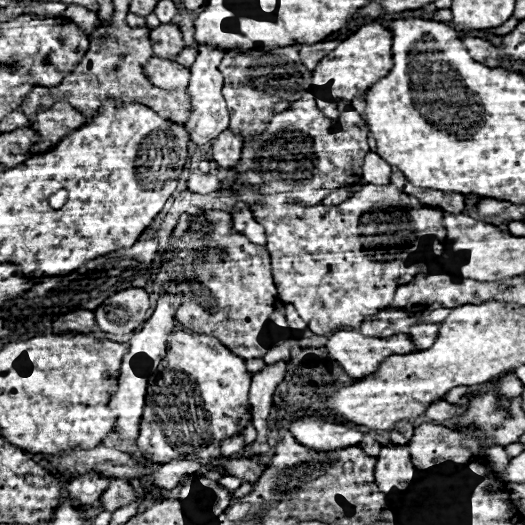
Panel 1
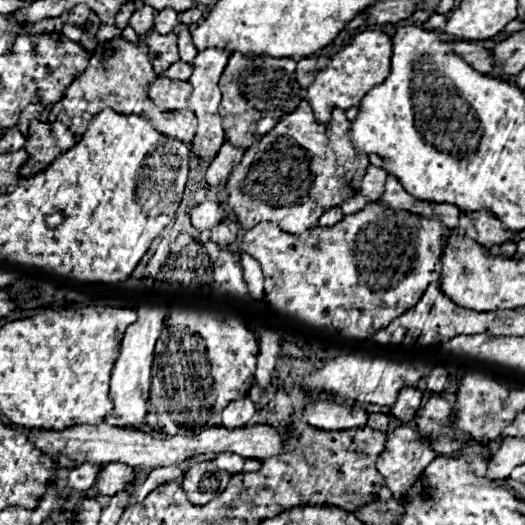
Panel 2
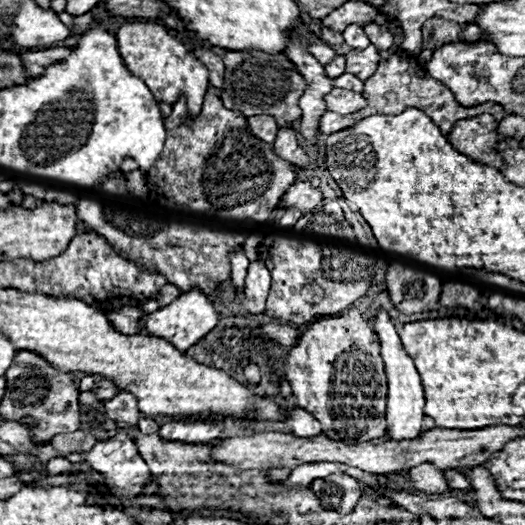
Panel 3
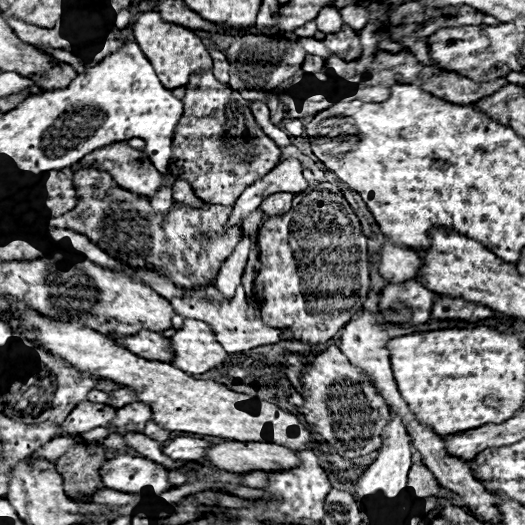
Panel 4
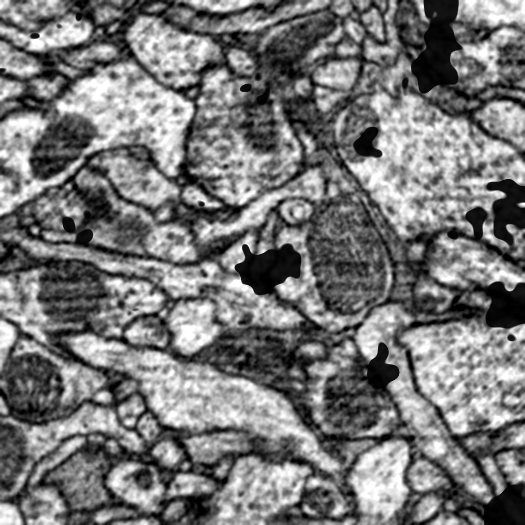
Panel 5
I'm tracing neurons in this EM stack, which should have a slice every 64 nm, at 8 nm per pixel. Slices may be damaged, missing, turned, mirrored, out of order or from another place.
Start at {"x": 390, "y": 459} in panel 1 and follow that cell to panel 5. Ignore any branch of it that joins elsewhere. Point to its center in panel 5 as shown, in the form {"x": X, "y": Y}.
{"x": 140, "y": 486}

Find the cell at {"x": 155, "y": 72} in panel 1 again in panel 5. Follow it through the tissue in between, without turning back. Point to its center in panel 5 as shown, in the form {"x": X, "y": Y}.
{"x": 342, "y": 74}

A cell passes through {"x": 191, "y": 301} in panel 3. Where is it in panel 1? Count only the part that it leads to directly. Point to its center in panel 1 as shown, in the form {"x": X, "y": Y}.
{"x": 358, "y": 356}

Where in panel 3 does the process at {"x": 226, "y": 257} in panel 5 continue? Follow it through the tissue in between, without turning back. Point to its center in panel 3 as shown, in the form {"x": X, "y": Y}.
{"x": 239, "y": 264}

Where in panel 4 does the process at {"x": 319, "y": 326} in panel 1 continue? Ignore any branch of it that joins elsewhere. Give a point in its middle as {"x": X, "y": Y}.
{"x": 123, "y": 224}

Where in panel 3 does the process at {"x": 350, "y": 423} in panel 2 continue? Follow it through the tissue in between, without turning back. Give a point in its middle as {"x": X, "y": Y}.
{"x": 190, "y": 432}

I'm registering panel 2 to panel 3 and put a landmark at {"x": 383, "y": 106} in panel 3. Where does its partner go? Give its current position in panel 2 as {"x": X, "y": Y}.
{"x": 137, "y": 102}

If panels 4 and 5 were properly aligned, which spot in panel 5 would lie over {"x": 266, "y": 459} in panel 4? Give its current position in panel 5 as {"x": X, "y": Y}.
{"x": 245, "y": 449}

